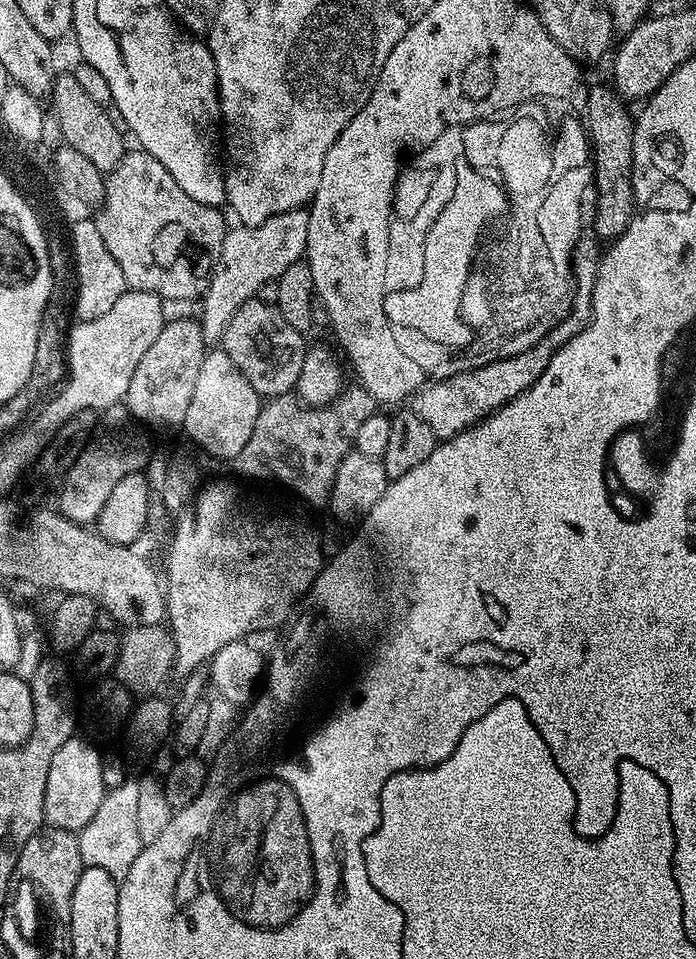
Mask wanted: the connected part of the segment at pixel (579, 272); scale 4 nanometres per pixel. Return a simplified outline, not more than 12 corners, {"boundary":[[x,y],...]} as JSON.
{"boundary":[[601,241],[570,253],[572,308],[518,354],[425,383],[411,397],[441,441],[542,378],[560,345],[592,321]]}

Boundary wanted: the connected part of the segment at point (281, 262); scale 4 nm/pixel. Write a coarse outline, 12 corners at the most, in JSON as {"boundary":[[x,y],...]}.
{"boundary":[[307,207],[229,227],[204,305],[205,345],[307,251]]}

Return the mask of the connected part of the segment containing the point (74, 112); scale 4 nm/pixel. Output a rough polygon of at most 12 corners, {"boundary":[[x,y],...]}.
{"boundary":[[59,77],[50,93],[63,143],[105,174],[118,166],[126,136],[106,108]]}

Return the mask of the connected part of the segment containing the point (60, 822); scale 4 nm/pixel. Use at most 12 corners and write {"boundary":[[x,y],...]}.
{"boundary":[[73,738],[46,774],[44,822],[79,833],[106,791],[101,749]]}

